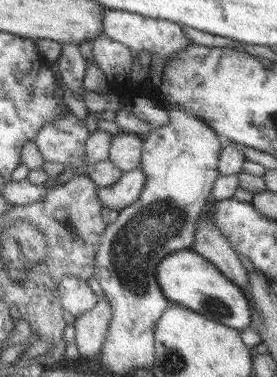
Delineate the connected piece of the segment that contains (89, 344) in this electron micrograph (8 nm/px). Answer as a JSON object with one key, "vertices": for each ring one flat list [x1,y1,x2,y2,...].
{"vertices":[[106,296,99,298,99,303,94,309,76,318,76,345,78,357,97,357,101,346,107,337,107,328,112,318,112,307]]}

